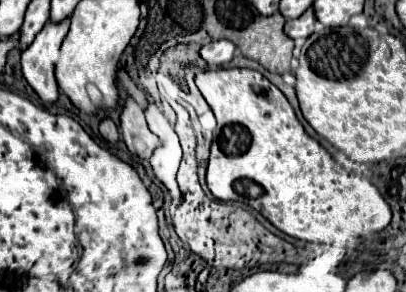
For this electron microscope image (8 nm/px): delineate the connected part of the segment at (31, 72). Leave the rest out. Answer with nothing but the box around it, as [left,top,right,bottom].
[21,19,69,103]

